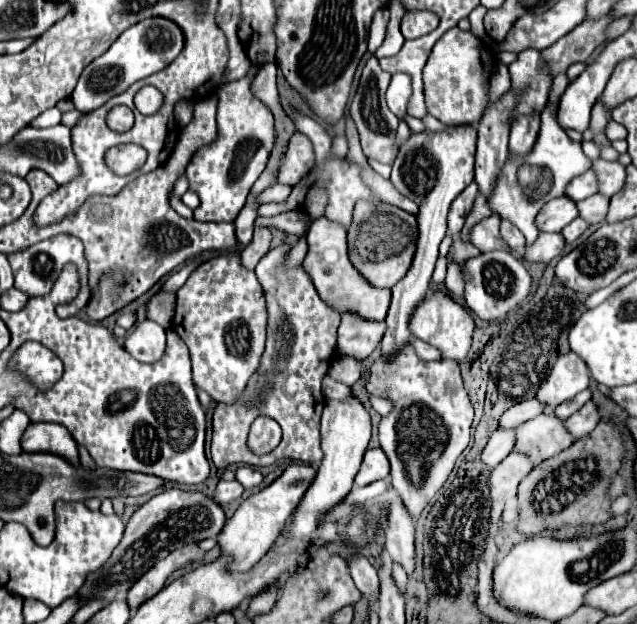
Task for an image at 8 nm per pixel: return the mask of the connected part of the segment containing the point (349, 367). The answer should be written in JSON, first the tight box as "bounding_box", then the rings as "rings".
{"bounding_box":[330,358,360,386],"rings":[[[340,358],[340,360],[334,360],[332,366],[330,366],[330,376],[346,386],[352,386],[354,382],[360,380],[360,370],[356,366],[356,360],[352,358]]]}

